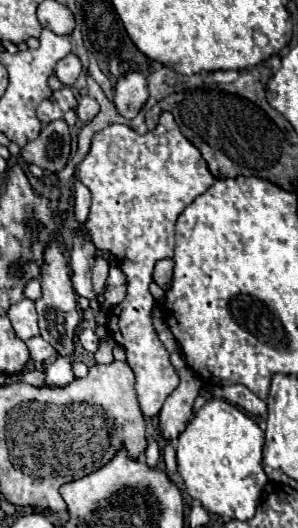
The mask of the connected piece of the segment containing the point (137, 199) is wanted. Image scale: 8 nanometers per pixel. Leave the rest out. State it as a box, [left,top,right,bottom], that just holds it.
[78,112,214,418]

